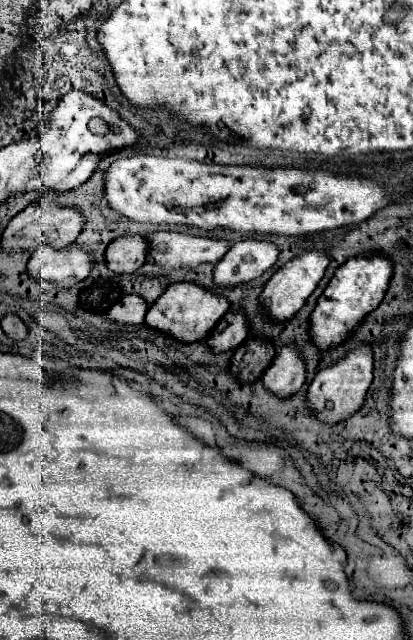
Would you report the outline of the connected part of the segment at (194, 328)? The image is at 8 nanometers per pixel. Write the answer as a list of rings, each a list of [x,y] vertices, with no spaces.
[[[176,281],[176,283],[170,283],[170,287],[156,299],[154,305],[150,305],[144,323],[184,343],[192,343],[208,337],[208,333],[214,329],[214,325],[222,319],[222,315],[228,309],[230,309],[230,301],[224,295],[214,293],[212,289],[206,289],[194,281]]]

